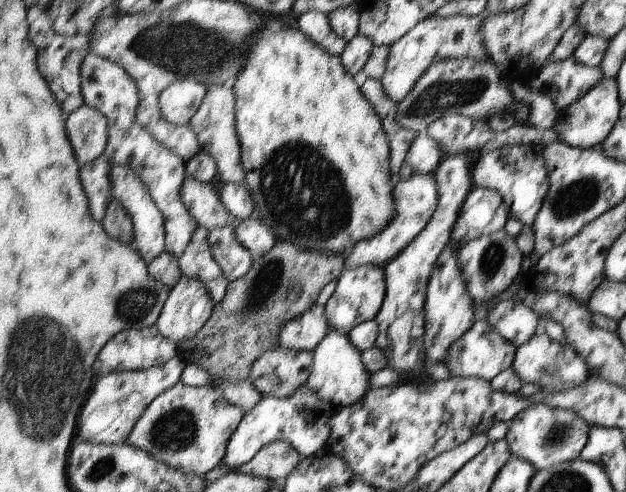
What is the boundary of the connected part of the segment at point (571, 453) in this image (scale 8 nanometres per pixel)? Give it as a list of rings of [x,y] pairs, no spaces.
[[[532,404],[512,418],[505,439],[512,455],[527,459],[538,472],[578,459],[590,440],[590,430],[591,424],[574,410]]]

